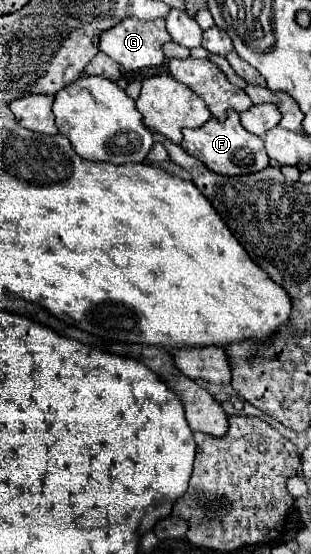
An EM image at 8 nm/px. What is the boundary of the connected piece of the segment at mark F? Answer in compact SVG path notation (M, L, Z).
M233 109L227 111L225 121L217 121L211 117L205 125L201 125L197 129L183 129L181 147L189 155L199 159L209 171L219 173L219 175L227 175L227 177L255 173L255 171L261 171L269 165L269 157L265 153L263 139L249 133L247 129L243 129L243 125L239 123L239 113Z

